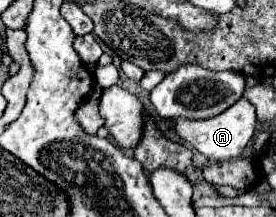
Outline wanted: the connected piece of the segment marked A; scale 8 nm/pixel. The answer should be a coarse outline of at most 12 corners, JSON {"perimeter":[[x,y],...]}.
{"perimeter":[[239,99],[209,121],[175,119],[175,131],[209,161],[237,159],[255,133]]}

